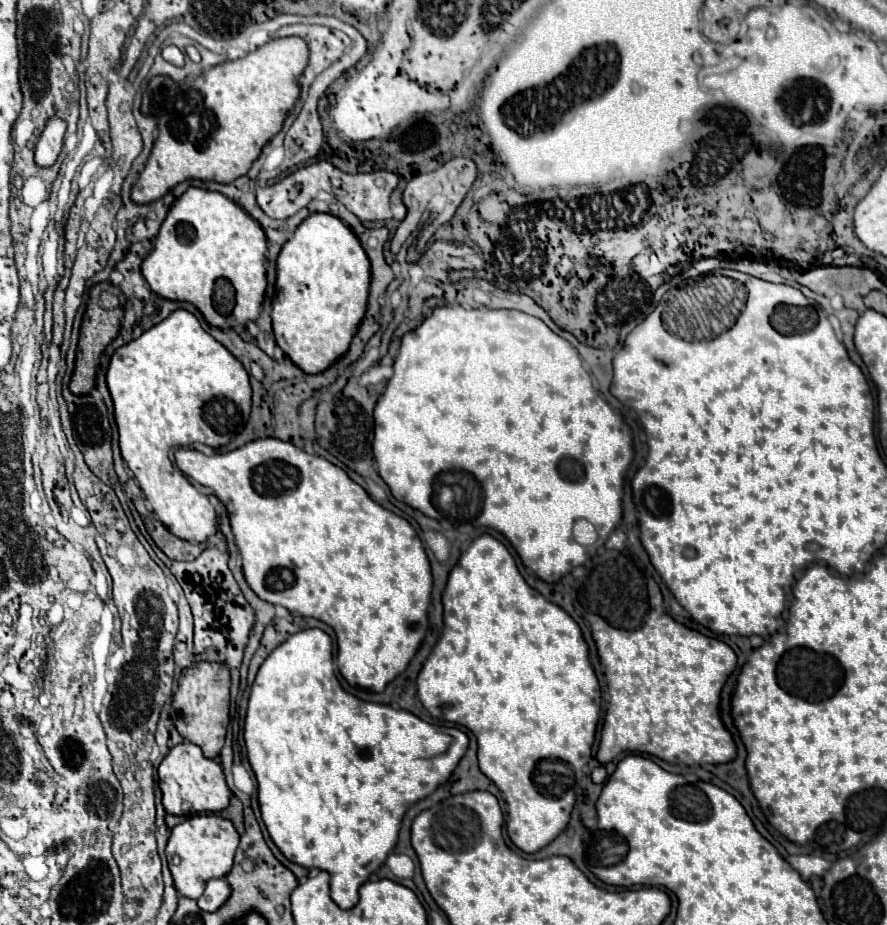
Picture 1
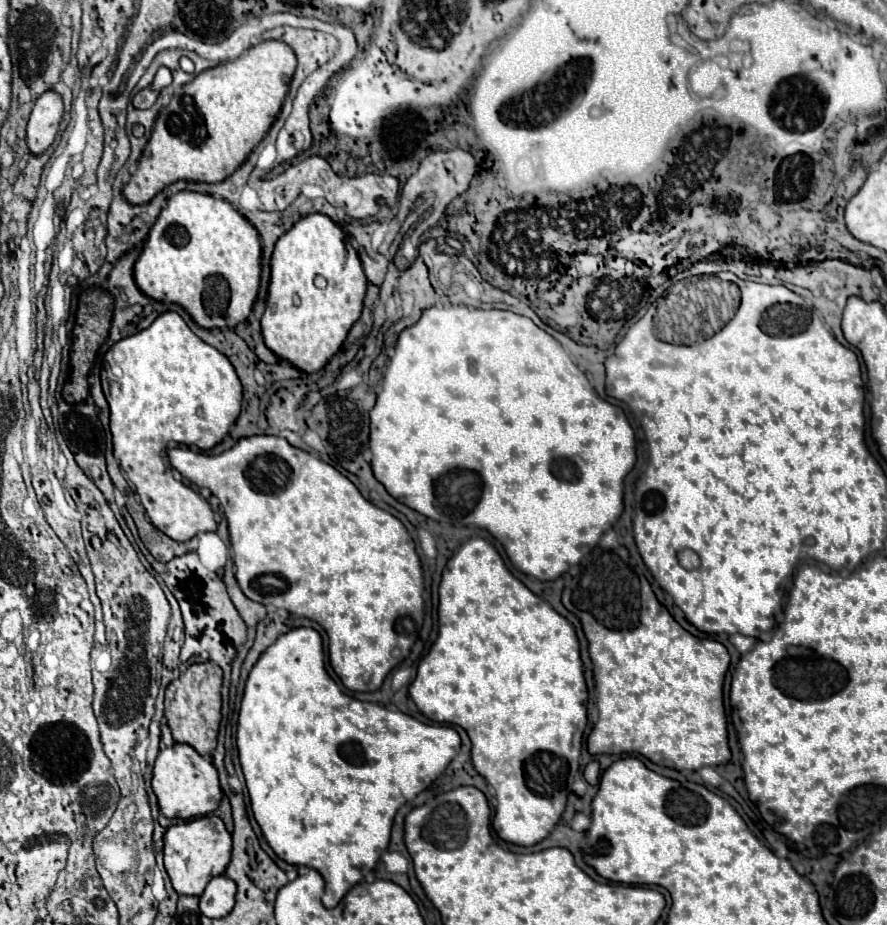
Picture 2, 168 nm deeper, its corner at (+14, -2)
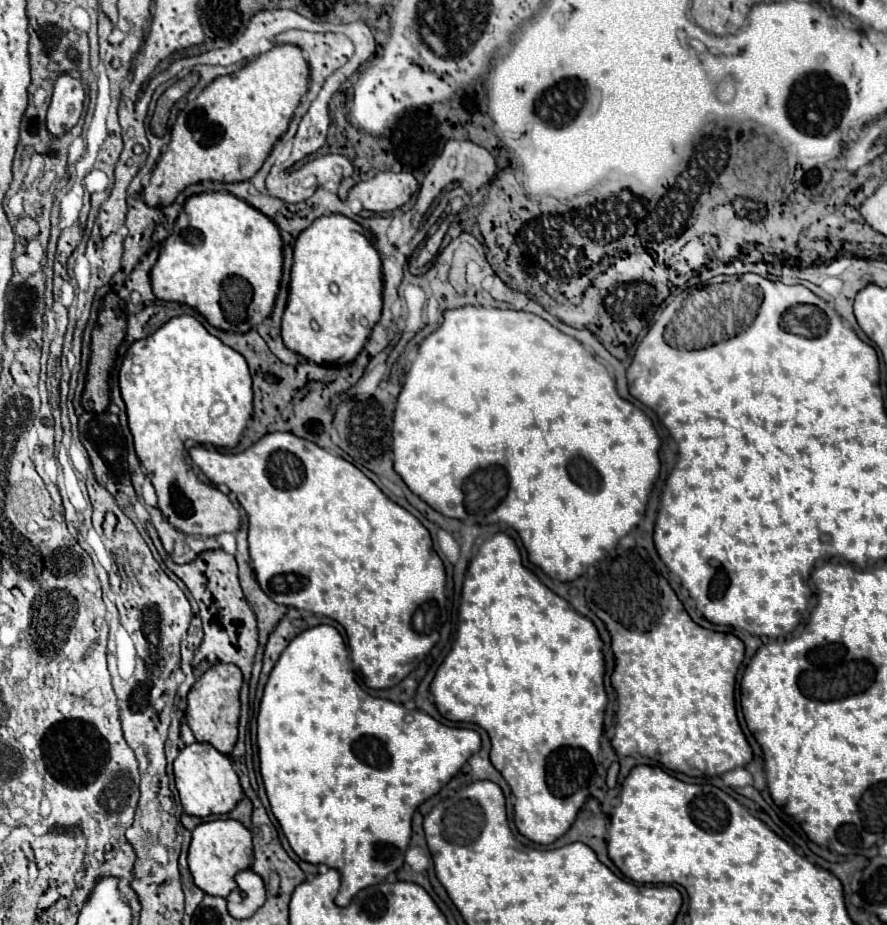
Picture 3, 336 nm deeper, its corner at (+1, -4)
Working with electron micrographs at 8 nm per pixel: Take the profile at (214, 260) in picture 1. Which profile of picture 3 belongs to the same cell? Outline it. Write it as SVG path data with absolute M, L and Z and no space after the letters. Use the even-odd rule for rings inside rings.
M203 192L199 195L193 195L185 201L185 209L183 213L177 217L175 227L171 231L171 235L165 241L165 247L159 253L157 263L151 269L151 285L153 285L153 293L163 299L163 301L177 301L177 303L185 303L193 309L197 309L213 327L223 329L223 331L233 331L233 333L247 333L253 327L257 327L265 317L271 315L273 305L275 305L275 297L279 291L279 281L281 281L281 273L283 273L283 241L279 235L279 227L275 225L275 221L271 221L267 215L263 215L259 209L255 209L253 205L245 203L243 199L231 195L229 192Z

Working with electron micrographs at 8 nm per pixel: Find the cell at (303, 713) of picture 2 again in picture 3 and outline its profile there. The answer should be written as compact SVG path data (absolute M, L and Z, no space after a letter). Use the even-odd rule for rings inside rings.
M317 625L317 627L311 627L303 633L299 633L287 645L287 649L281 653L279 661L275 663L275 669L271 671L271 677L265 685L265 693L263 693L261 709L259 709L259 717L257 717L257 745L259 745L259 759L261 759L261 775L263 775L265 791L267 791L269 803L271 803L271 811L277 817L291 849L307 863L313 863L313 865L325 863L341 873L343 883L335 897L335 903L339 907L345 907L361 889L385 881L387 875L391 875L403 867L405 851L407 851L409 839L411 839L411 819L413 819L415 809L423 801L433 797L441 787L445 787L451 781L451 777L467 763L467 759L481 749L481 737L473 729L447 727L419 709L409 711L403 705L393 703L389 699L371 697L351 675L349 653L347 653L341 633L331 625Z

